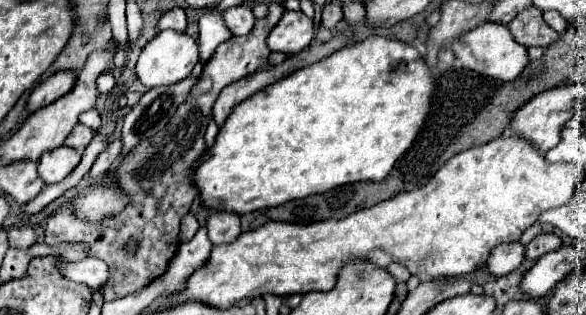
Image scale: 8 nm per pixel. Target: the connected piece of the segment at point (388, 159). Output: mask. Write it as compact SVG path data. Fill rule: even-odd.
M371 35L365 41L347 45L335 53L331 53L329 57L307 65L299 71L295 71L293 75L277 81L275 85L269 85L267 89L263 89L263 93L255 93L255 97L251 97L251 101L243 101L239 103L239 107L235 107L231 111L231 117L225 121L225 125L221 127L215 145L203 153L197 169L195 169L195 185L203 197L203 205L211 207L211 209L219 209L219 211L233 211L233 213L251 213L257 209L269 209L269 207L277 207L283 205L287 201L293 199L303 199L307 195L315 195L315 193L327 193L335 187L347 185L347 183L359 183L359 181L383 181L395 161L411 147L413 139L417 137L419 129L423 127L429 111L431 111L431 95L435 93L435 79L431 75L429 65L425 63L423 55L409 43L405 41L397 41L397 39L387 39L381 35Z

